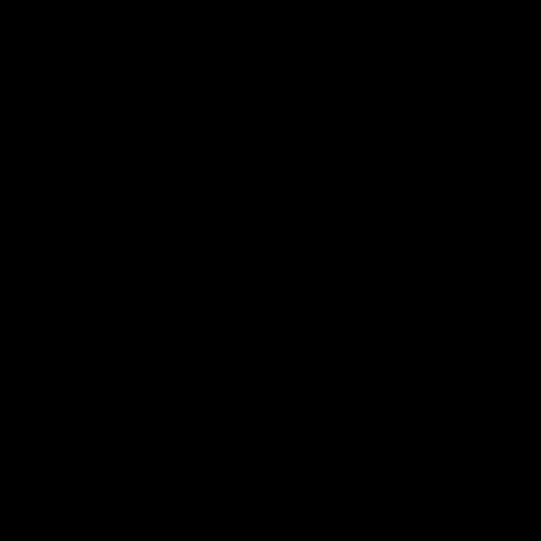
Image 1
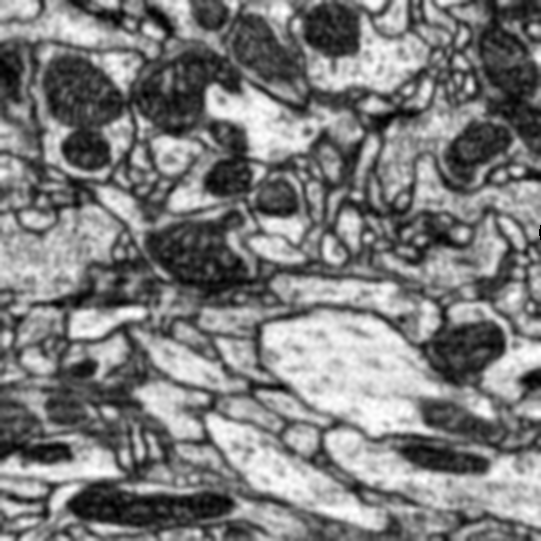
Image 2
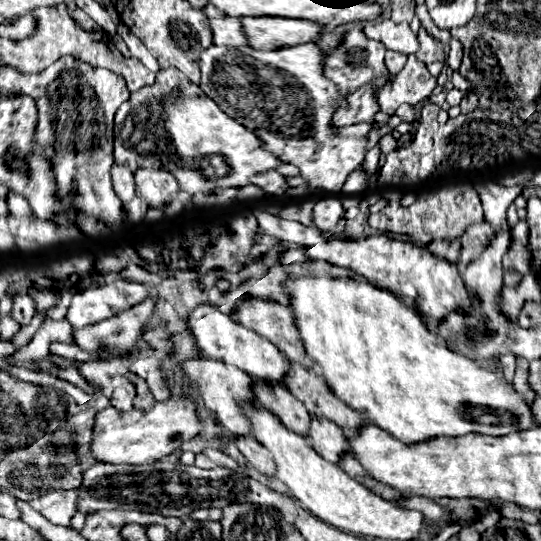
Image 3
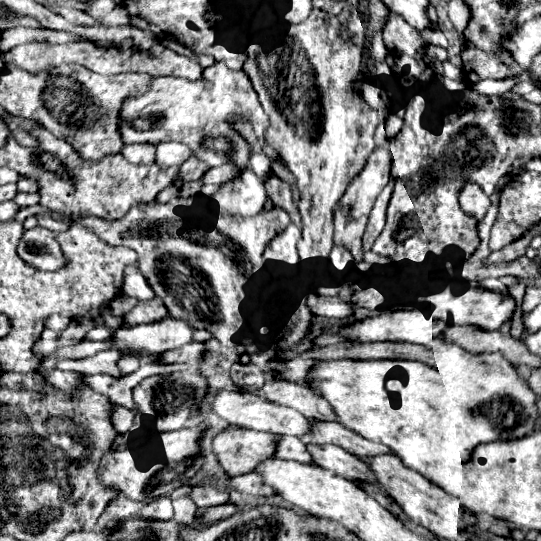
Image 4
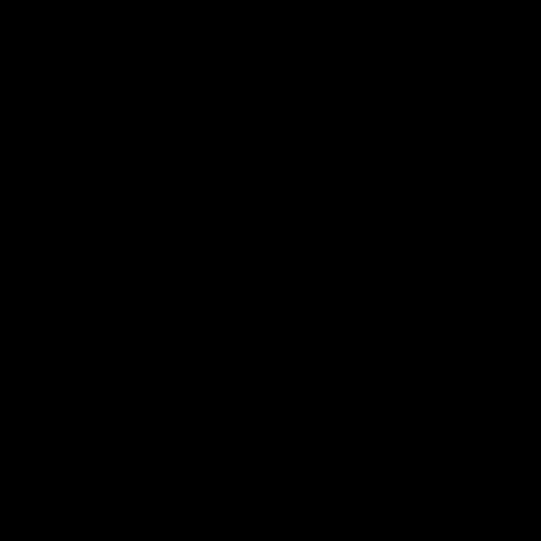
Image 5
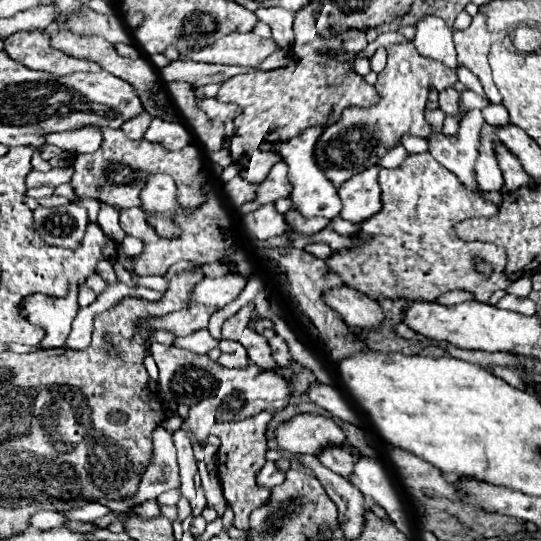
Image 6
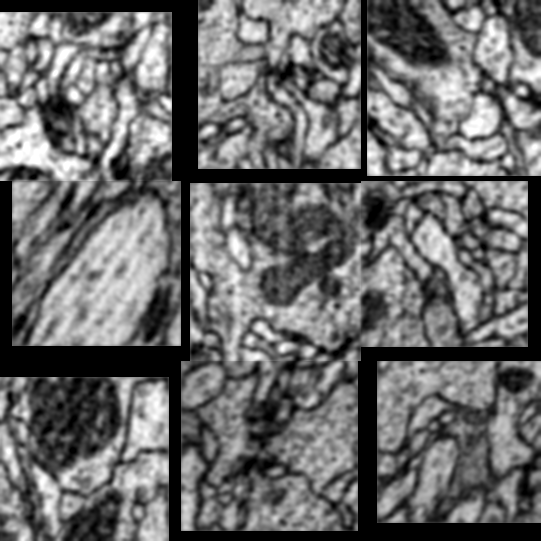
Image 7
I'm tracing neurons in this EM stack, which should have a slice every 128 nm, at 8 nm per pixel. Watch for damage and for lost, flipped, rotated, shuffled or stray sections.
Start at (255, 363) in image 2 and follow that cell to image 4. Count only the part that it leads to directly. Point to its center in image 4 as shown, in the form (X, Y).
(279, 391)

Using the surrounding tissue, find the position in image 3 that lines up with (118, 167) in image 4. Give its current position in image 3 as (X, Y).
(100, 184)

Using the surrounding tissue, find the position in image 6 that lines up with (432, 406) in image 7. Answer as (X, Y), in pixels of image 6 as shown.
(275, 465)

